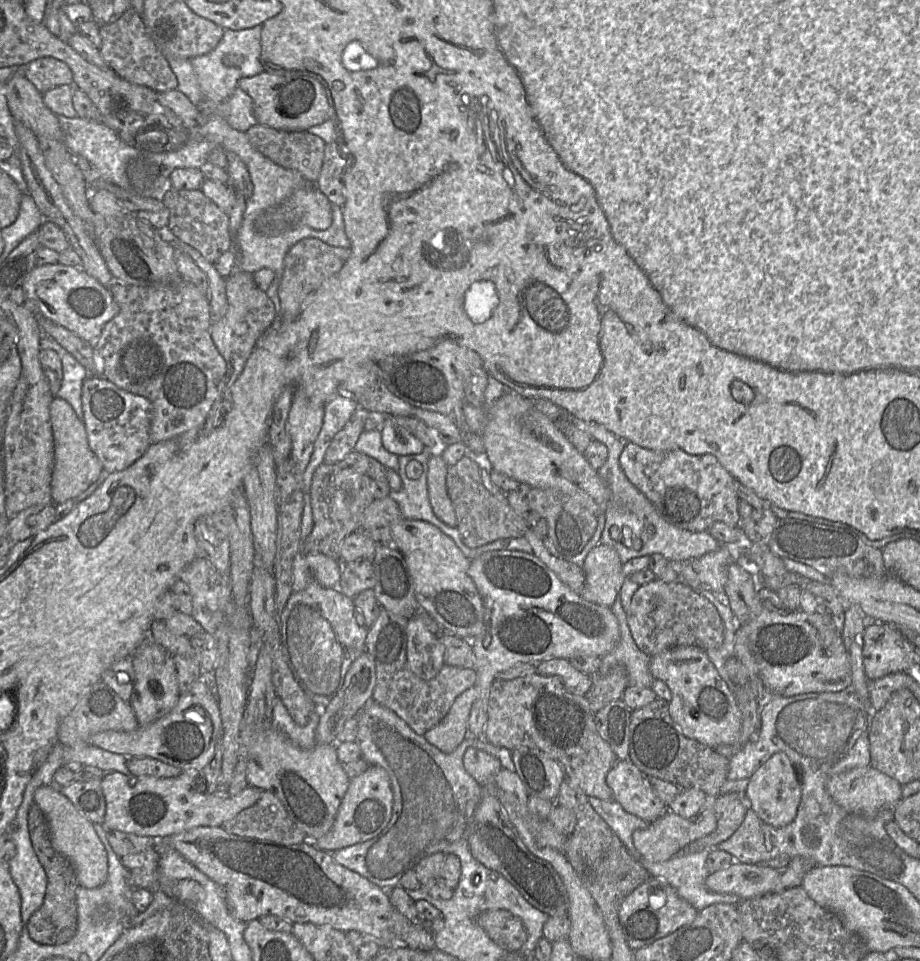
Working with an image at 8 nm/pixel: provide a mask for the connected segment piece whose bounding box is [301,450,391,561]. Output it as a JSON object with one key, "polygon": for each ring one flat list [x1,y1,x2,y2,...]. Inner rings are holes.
{"polygon":[[355,450,336,464,324,462,319,465,313,474,309,490,313,528,302,541,302,552,322,553,341,561,341,543,350,533,361,530,367,507,390,494,386,470,376,459]]}

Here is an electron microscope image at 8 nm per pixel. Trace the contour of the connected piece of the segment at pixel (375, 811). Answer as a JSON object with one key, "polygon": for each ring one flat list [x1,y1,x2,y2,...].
{"polygon":[[369,765,359,776,350,779,349,787,342,799,331,829,314,845,327,852,364,842,379,835,392,816,393,792,387,771,377,765]]}

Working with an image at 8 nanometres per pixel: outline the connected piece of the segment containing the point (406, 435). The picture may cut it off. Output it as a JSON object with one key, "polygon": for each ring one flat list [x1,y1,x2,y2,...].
{"polygon":[[388,417,381,428,382,444,397,456,420,454,425,445,411,432,399,426,393,417]]}

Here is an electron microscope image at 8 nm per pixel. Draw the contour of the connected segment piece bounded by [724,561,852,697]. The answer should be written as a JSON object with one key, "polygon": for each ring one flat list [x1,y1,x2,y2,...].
{"polygon":[[734,561,728,566,724,595,728,599,738,627,743,627,746,631,751,653,759,668,759,676,769,693,789,697,811,692,836,692,851,685,851,664,842,639,843,615,835,617,830,612,806,613,801,610,787,613,770,611,758,597,755,577]]}

